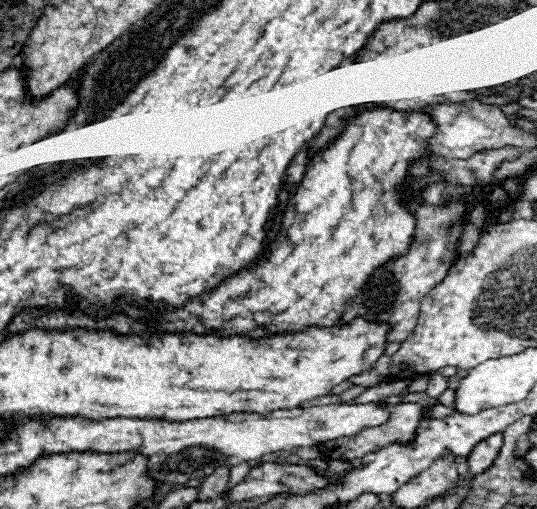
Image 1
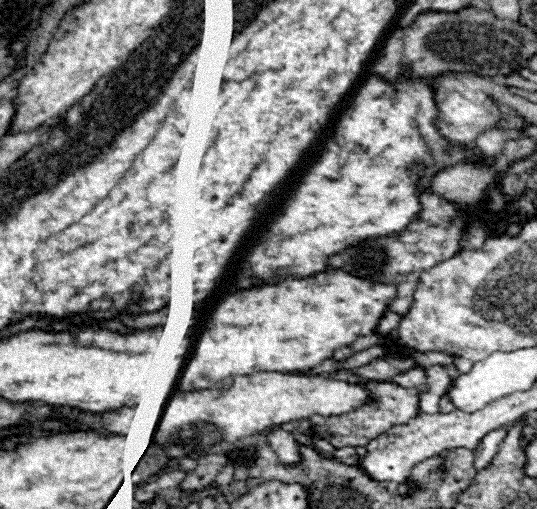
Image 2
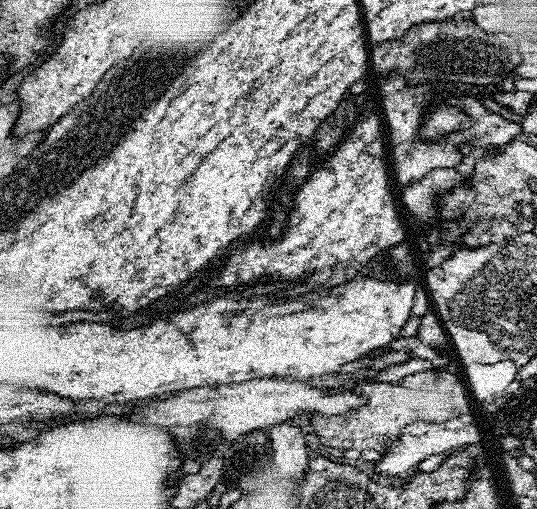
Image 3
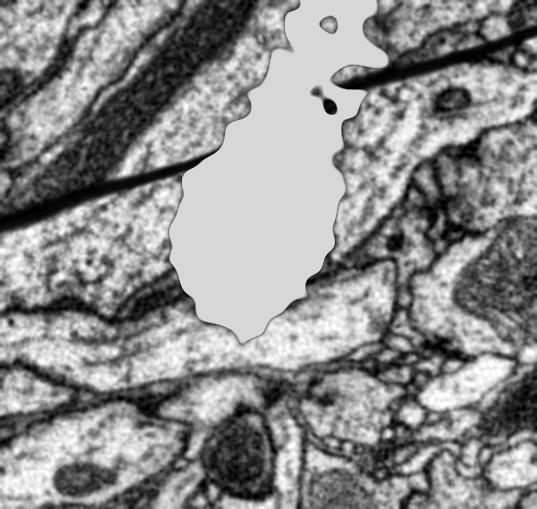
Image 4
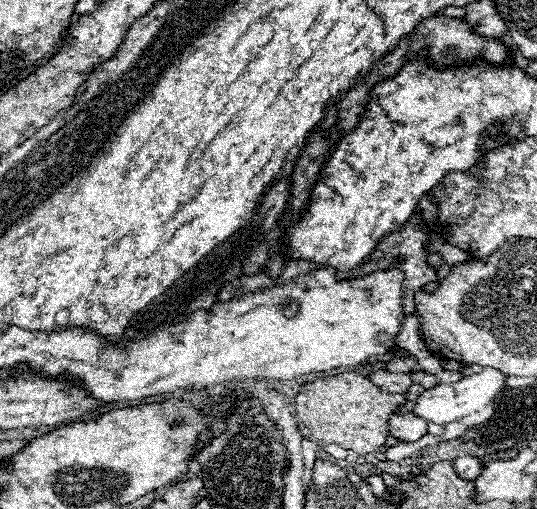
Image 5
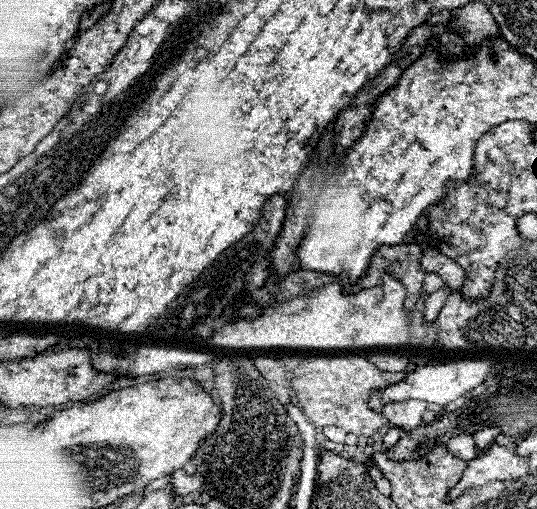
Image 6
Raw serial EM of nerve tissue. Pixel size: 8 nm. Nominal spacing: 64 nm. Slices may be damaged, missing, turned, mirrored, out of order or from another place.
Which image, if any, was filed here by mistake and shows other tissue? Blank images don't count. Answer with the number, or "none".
none

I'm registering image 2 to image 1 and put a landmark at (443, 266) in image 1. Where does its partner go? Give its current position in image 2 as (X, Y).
(450, 248)

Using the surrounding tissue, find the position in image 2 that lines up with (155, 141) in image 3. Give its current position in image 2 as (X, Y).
(149, 152)

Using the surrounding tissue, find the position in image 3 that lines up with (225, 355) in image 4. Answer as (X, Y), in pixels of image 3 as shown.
(237, 366)

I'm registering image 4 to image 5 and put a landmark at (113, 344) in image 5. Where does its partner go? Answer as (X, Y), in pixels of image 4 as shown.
(109, 329)

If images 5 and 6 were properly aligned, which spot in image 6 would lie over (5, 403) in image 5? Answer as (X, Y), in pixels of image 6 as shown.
(5, 382)

